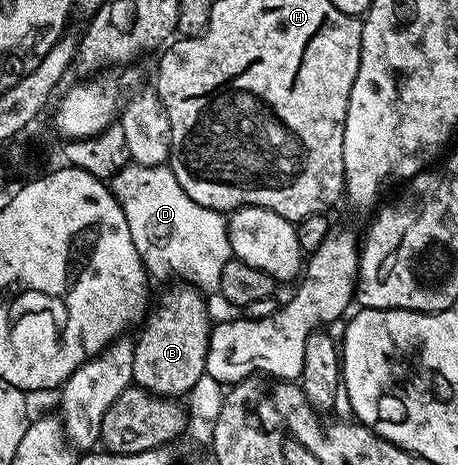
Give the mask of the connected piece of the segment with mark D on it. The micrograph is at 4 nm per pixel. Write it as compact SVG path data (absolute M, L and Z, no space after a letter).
M127 162L108 186L126 215L131 238L151 278L184 277L206 293L219 294L222 267L234 255L225 214L194 203L166 165Z

